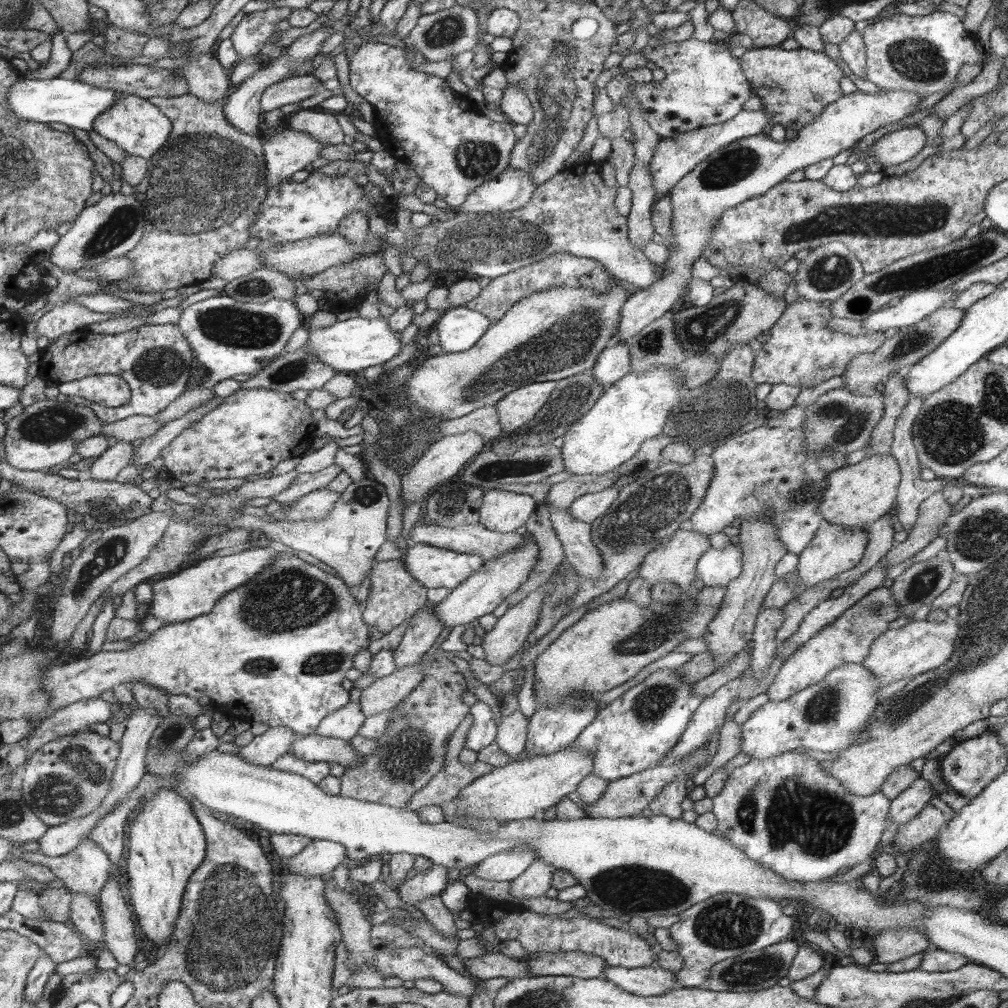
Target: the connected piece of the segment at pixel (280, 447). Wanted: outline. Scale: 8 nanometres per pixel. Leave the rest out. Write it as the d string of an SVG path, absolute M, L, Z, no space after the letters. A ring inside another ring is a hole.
M240 388L234 394L223 397L220 406L208 411L197 423L191 424L181 432L160 455L172 480L180 480L186 485L200 485L204 480L216 478L264 475L282 460L304 456L312 440L314 440L312 408L305 401L298 401L288 392L276 392L273 389Z

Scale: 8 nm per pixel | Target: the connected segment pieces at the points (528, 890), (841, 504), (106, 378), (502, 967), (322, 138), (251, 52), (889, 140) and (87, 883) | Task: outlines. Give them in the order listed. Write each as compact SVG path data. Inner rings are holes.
M538 858L515 880L510 881L513 898L524 899L544 896L551 887L551 874L556 871L551 864Z
M891 454L868 456L859 463L835 470L828 476L829 488L819 509L826 524L863 528L888 515L897 500L897 490L903 475L897 457Z
M92 375L77 381L55 385L60 394L82 396L93 404L108 408L124 406L131 397L129 384L116 375Z
M494 951L479 957L465 959L464 966L470 975L484 982L491 978L530 978L527 964L514 957L508 957L500 951Z
M301 109L294 112L288 122L289 128L303 132L324 145L338 145L344 140L342 128L336 120L336 115L326 111L318 112L310 109Z
M268 8L262 12L245 14L245 18L237 25L230 38L240 62L258 57L268 39L279 32L280 21L288 19L290 13L290 8Z
M909 126L889 132L873 143L869 147L870 153L885 170L919 154L927 144L927 135L919 126Z
M89 839L82 841L74 850L68 854L58 857L44 856L39 852L22 853L20 859L26 859L28 862L47 866L55 874L56 878L62 881L64 888L71 893L79 892L79 894L89 894L93 899L98 901L101 888L107 883L110 867L112 862L110 857L104 852L104 849Z

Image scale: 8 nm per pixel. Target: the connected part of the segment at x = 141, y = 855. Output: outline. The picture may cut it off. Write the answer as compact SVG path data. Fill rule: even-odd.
M163 788L143 802L142 811L128 828L126 874L128 874L130 902L142 932L146 934L146 938L152 940L153 944L167 944L171 939L180 914L187 881L205 859L207 842L196 817L192 814L192 804L188 804L176 790Z

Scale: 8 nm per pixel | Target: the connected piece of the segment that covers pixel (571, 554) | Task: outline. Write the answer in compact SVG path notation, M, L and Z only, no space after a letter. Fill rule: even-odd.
M548 507L550 522L556 537L560 540L568 564L584 579L596 581L605 568L601 549L594 545L592 524L576 521L570 508Z

